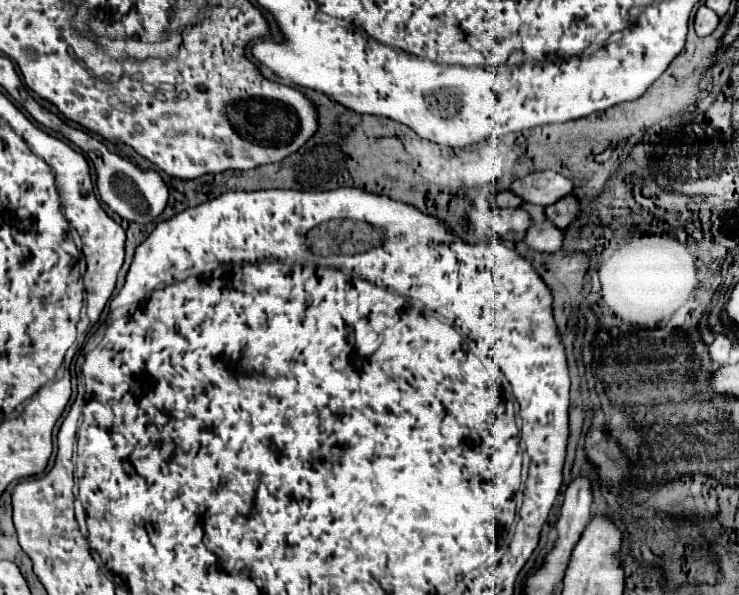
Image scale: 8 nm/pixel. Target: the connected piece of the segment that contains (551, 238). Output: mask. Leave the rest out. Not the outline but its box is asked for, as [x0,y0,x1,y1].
[524,223,564,253]

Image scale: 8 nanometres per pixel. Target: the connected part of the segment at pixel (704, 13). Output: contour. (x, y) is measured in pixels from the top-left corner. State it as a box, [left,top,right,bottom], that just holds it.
[694,5,720,37]

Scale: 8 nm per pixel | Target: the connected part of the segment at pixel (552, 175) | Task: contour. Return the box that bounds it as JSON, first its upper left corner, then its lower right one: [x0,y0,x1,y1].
[510,171,574,205]

